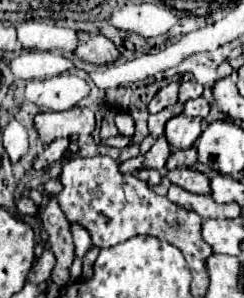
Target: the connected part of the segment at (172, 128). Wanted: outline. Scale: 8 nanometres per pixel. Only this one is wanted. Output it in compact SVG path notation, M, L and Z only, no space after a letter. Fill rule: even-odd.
M179 114L171 118L165 126L165 138L173 150L191 148L201 134L201 118L189 118Z

